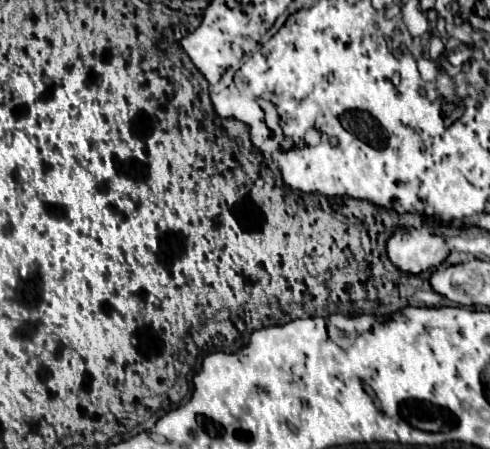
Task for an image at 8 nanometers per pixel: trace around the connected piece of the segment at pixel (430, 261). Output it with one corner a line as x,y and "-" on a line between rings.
402,229
394,233
388,241
388,257
392,265
408,275
420,275
432,267
438,267
450,249
442,235
426,231
408,231

